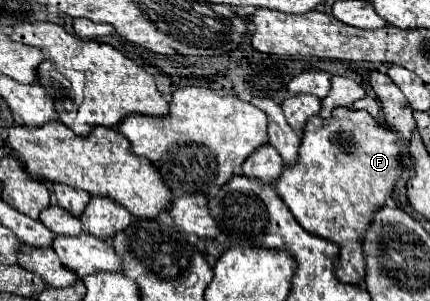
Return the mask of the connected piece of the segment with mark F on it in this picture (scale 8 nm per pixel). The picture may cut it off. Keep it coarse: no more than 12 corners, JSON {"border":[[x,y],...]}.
{"border":[[366,111],[314,117],[274,189],[364,279],[358,239],[402,175]]}

